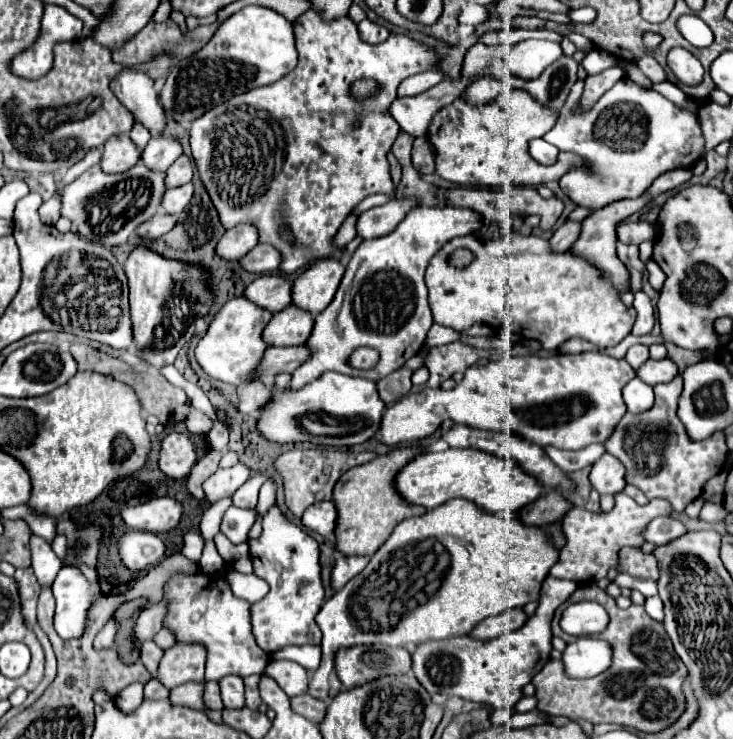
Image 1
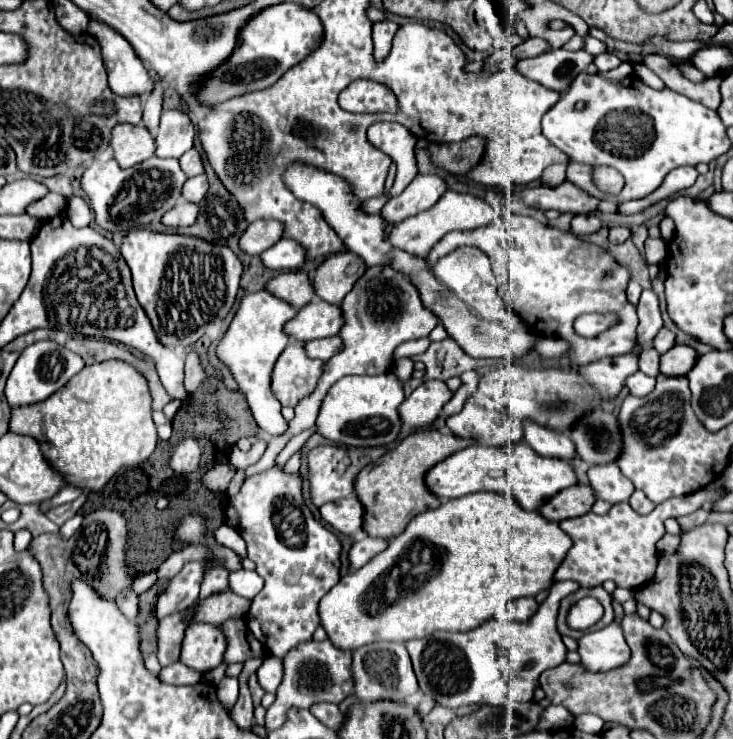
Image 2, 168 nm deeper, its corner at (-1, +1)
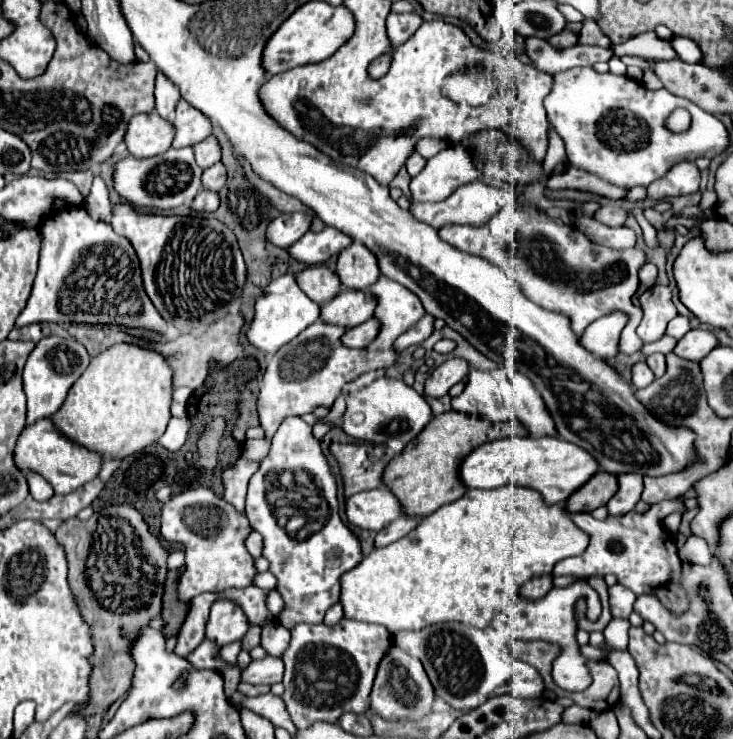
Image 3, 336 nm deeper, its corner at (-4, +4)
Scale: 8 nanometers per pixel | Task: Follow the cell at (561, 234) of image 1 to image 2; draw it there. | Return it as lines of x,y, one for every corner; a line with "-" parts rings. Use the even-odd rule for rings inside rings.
576,214
572,218
572,224
570,224
570,232
576,234
576,236
586,236
586,234
594,234
602,228
602,222
598,216
594,214

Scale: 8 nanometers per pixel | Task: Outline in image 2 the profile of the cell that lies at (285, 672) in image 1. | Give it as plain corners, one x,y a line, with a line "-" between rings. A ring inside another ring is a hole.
268,656
264,660
264,664
258,668
258,684
266,690
266,692
276,692
276,688
282,682
282,674
284,674
284,666
282,660
276,656

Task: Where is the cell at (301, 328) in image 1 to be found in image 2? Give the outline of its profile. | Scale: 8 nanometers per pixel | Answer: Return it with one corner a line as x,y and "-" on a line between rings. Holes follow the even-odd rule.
314,298
308,306
304,306
294,320
286,324
286,332
296,340
314,340
336,336
344,324
342,308
338,304
326,304
320,298

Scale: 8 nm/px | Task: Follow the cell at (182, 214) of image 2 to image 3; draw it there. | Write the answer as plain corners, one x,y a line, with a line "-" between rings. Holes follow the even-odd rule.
201,189
201,191
197,193
197,197
193,199
193,203
191,203
191,209
199,211
199,213
213,213
213,211
217,209
217,205
219,205
217,193

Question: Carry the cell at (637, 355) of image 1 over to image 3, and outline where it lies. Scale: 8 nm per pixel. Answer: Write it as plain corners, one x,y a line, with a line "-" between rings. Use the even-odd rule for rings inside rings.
653,353
647,357
647,365
651,367
651,371
655,373
655,377
661,377
665,373
665,355
661,353

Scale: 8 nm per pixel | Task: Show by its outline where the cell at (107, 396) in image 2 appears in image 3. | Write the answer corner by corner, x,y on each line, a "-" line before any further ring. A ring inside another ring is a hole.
121,343
109,347
107,351
91,359
85,373
75,381
73,389
69,389
69,395
61,405
61,409
53,413
53,417
49,419
57,427
57,431
61,431
65,437
69,437
77,445
93,453
99,453
103,459
125,459
129,455
141,453
145,447
159,441
171,419
169,405
171,405
171,369
167,361
155,351

